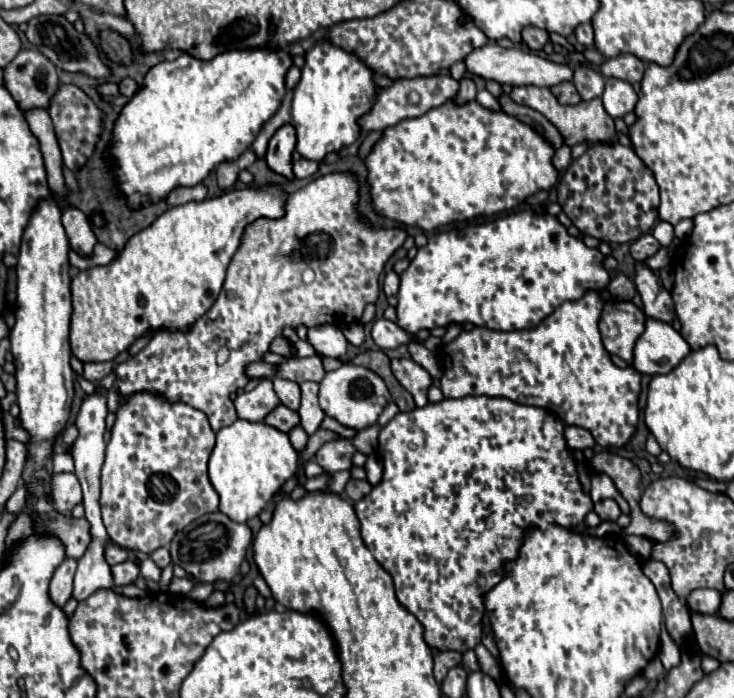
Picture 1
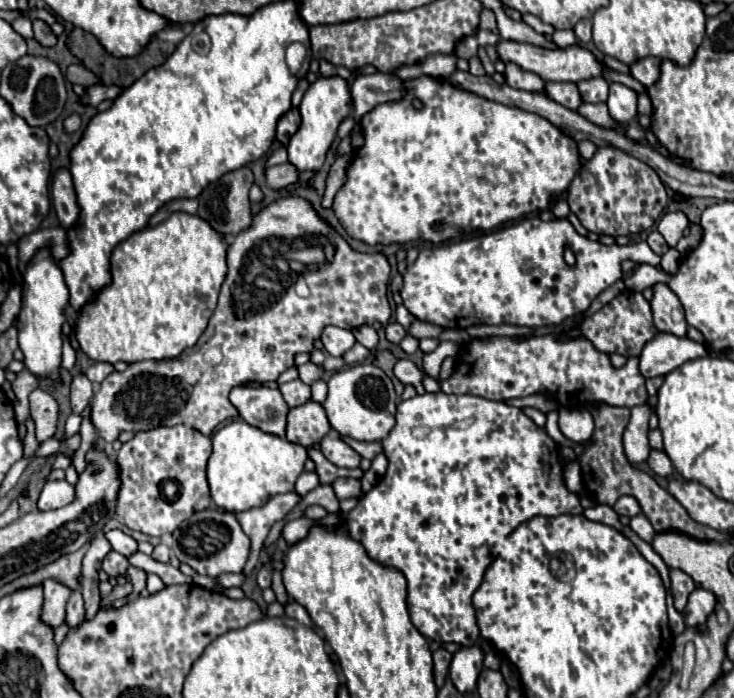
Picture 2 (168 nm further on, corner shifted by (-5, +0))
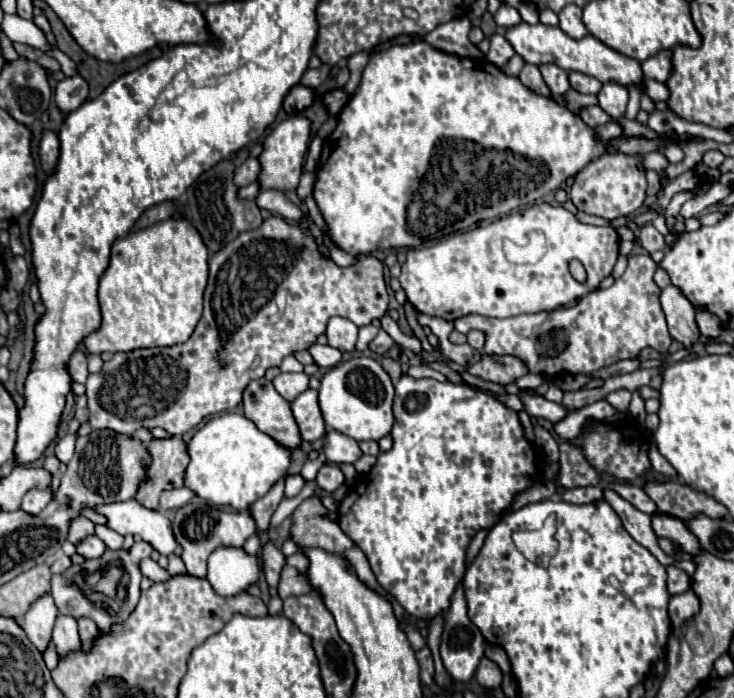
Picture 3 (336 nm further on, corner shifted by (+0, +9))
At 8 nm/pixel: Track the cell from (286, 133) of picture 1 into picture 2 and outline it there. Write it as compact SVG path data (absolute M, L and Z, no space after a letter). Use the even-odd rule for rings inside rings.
M290 109L280 121L278 121L278 133L276 133L276 139L286 145L288 139L298 131L300 127L300 111L298 109Z

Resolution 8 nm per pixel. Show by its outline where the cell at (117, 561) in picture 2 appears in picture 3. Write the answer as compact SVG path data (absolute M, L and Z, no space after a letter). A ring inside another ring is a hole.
M87 536L87 538L77 546L77 552L79 552L83 558L101 558L105 550L107 550L105 542L99 542L99 538L95 538L95 536Z

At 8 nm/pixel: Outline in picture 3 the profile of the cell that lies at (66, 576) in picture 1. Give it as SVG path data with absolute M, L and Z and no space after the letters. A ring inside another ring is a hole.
M51 594L39 596L29 610L25 612L25 618L21 622L21 628L27 632L29 640L43 652L47 642L51 640L51 630L53 622L57 618L59 610L55 610L55 602L51 602Z

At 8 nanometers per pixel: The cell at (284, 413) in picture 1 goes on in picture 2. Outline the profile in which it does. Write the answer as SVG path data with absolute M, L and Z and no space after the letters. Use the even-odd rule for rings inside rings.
M308 401L300 407L290 409L288 429L286 429L286 439L290 443L298 443L298 445L310 449L316 443L320 443L328 431L330 431L330 423L328 423L326 411L320 403Z

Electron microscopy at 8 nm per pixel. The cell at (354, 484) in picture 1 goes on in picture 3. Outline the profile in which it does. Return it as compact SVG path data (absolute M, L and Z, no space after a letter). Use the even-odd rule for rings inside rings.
M321 466L321 470L317 472L317 486L323 490L333 492L343 484L345 484L345 476L337 466Z

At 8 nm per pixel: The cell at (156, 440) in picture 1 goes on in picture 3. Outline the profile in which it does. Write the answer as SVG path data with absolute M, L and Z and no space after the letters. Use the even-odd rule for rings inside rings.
M179 436L153 438L145 444L151 464L145 466L145 478L139 482L135 500L149 510L161 510L159 496L171 488L183 488L187 470L187 442Z

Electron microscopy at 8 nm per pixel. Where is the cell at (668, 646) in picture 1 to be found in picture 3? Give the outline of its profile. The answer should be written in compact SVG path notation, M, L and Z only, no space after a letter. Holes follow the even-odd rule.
M587 486L587 488L573 488L573 490L565 490L561 494L561 498L565 502L571 504L591 504L597 500L603 500L603 490L599 486Z

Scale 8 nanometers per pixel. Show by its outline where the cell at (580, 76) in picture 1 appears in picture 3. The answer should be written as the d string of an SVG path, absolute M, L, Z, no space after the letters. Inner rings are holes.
M569 72L569 82L571 82L571 88L581 94L597 94L603 86L597 78L581 74L581 72Z

